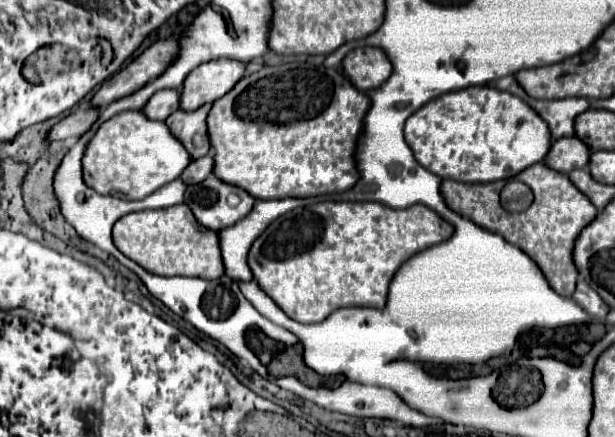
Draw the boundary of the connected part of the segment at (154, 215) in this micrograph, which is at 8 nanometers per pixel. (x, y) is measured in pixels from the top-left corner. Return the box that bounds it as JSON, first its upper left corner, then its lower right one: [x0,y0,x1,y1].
[112,203,224,279]

